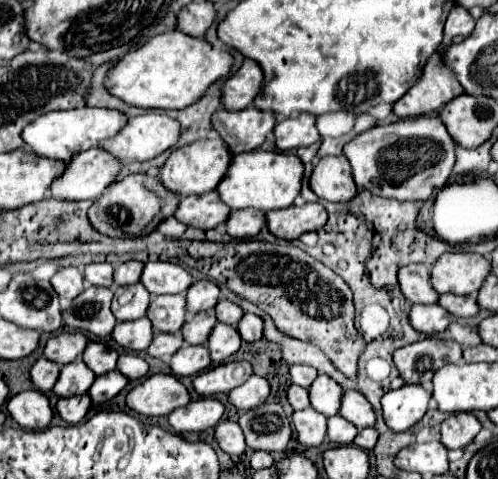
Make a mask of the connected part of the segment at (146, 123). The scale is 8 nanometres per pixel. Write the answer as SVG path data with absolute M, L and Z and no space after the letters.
M144 113L138 117L130 117L128 123L124 125L124 129L120 129L120 133L116 133L116 137L102 141L98 147L108 151L110 155L120 159L122 163L128 163L134 159L136 161L148 161L148 159L158 157L166 149L174 147L178 143L178 137L180 137L180 123L178 121L170 119L168 115L160 115L160 113Z

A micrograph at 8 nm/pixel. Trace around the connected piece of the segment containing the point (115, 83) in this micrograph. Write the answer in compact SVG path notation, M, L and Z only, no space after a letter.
M178 29L150 37L140 49L126 53L106 75L104 87L110 95L142 109L184 109L198 101L208 85L226 77L232 67L232 55L226 49L212 47L206 39L190 37Z

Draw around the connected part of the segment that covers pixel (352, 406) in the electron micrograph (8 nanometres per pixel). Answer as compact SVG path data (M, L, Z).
M344 391L338 415L342 415L346 421L354 423L358 429L374 427L374 423L376 423L376 415L374 415L370 403L358 391Z

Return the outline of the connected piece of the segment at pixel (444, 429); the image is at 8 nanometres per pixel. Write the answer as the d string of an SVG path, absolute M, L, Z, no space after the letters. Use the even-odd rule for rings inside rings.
M456 413L442 421L440 441L446 445L446 449L462 449L476 437L480 429L482 425L472 413Z

